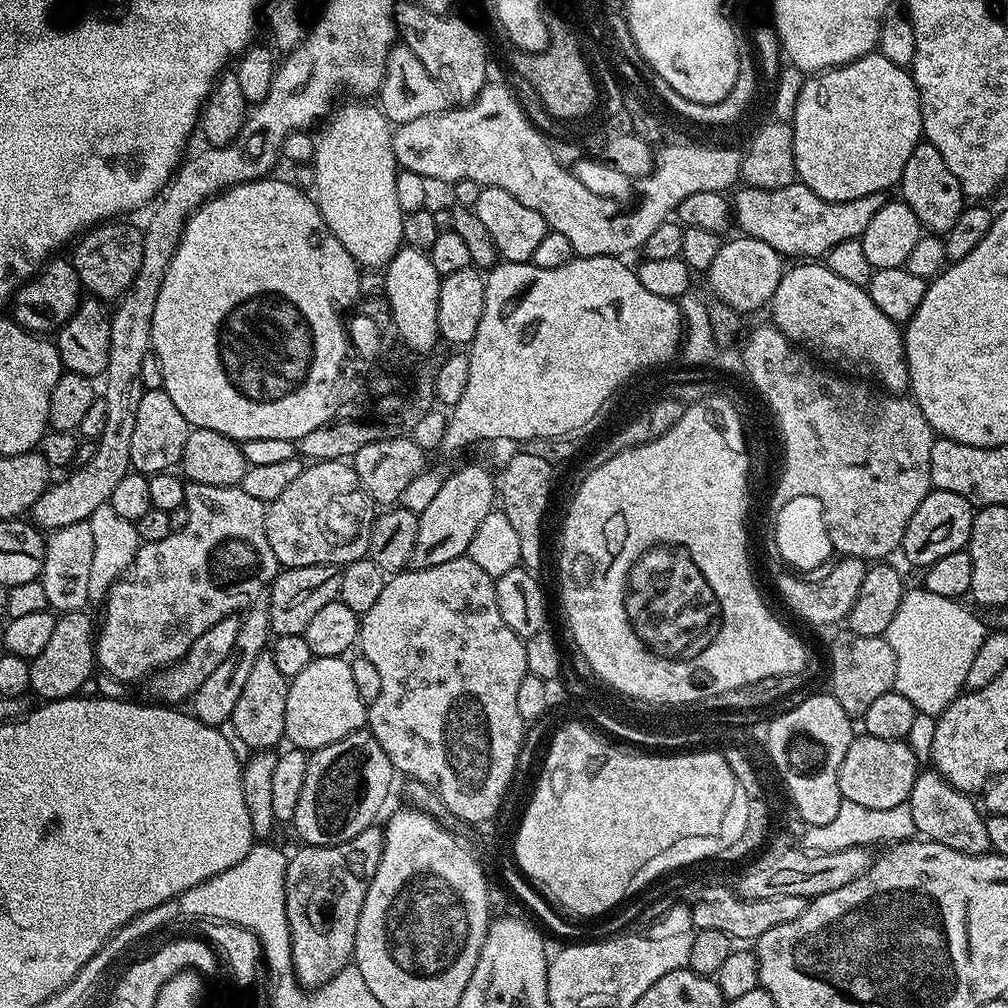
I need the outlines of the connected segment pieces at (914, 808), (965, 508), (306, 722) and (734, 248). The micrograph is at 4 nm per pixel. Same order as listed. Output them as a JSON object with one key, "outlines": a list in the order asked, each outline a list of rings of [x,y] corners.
{"outlines":[[[[935,770],[917,771],[916,781],[908,795],[907,804],[914,818],[914,826],[921,837],[938,842],[942,846],[950,846],[950,850],[958,850],[962,854],[980,856],[991,849],[990,834],[986,834],[986,816],[981,805],[976,804],[971,795],[959,792],[950,786]]],[[[937,488],[922,498],[922,506],[914,510],[914,518],[906,526],[906,534],[902,538],[900,548],[904,556],[920,570],[929,568],[938,558],[945,554],[963,552],[968,547],[968,539],[972,533],[974,506],[962,494],[954,494],[950,490]]],[[[318,656],[302,674],[291,677],[286,694],[286,726],[284,734],[293,748],[315,750],[330,746],[346,734],[361,731],[368,719],[368,710],[354,686],[352,665],[344,656]]],[[[736,234],[733,240],[725,239],[720,245],[714,262],[708,267],[706,279],[712,287],[717,301],[725,303],[736,312],[747,314],[756,312],[771,301],[774,290],[778,290],[778,282],[786,271],[785,257],[780,255],[774,246],[766,246],[766,242],[758,242],[758,238],[750,238]]]]}

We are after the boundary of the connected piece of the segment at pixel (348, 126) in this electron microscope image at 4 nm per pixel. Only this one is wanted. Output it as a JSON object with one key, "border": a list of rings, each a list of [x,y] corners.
{"border":[[[368,102],[356,103],[360,104],[344,104],[337,112],[335,109],[323,125],[324,133],[319,133],[314,157],[317,174],[314,199],[320,207],[326,226],[330,226],[334,238],[338,238],[342,246],[346,246],[348,253],[356,259],[357,265],[364,270],[383,270],[404,244],[406,214],[398,206],[398,193],[394,190],[398,171],[396,155],[392,149],[394,128],[379,107],[372,105],[371,108],[368,105],[371,103]]]}

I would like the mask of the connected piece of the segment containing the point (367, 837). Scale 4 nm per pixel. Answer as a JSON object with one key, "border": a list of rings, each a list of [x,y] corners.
{"border":[[[373,826],[362,830],[362,834],[350,838],[350,842],[342,842],[329,848],[326,846],[300,846],[296,853],[291,853],[288,862],[288,873],[286,874],[286,910],[288,911],[288,925],[292,935],[292,969],[301,988],[305,990],[321,988],[323,984],[333,980],[343,968],[349,967],[350,961],[353,959],[354,938],[358,934],[358,914],[362,914],[362,902],[366,902],[366,890],[370,890],[370,882],[374,878],[374,870],[378,870],[378,862],[382,858],[383,849],[383,831],[379,827]]]}

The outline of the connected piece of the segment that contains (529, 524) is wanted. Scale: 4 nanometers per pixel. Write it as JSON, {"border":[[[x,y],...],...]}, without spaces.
{"border":[[[513,451],[513,456],[498,472],[498,508],[514,526],[521,550],[520,564],[529,572],[539,573],[544,560],[544,515],[548,512],[548,499],[552,496],[553,461],[538,458],[535,454]]]}

